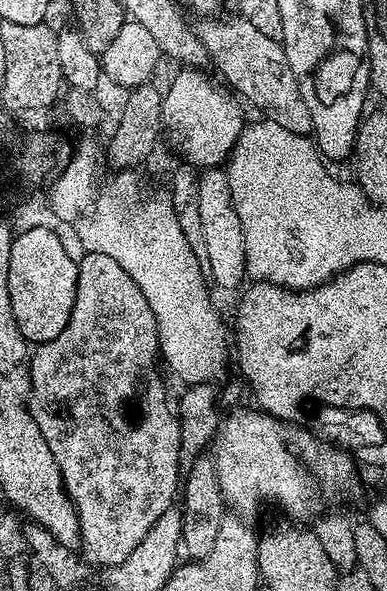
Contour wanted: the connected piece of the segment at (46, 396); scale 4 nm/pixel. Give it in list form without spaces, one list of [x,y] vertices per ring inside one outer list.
[[[86,252],[83,257],[78,260],[76,298],[72,306],[72,314],[68,318],[64,330],[60,330],[60,334],[56,334],[56,338],[37,345],[29,357],[31,392],[28,407],[32,420],[39,426],[40,433],[52,452],[52,458],[55,459],[56,466],[62,475],[66,493],[70,495],[70,500],[74,504],[82,535],[80,544],[83,549],[86,547],[87,553],[85,552],[85,555],[90,560],[94,559],[96,563],[100,564],[99,566],[109,566],[124,562],[128,558],[128,554],[135,550],[141,539],[152,528],[152,524],[175,503],[180,492],[180,465],[178,462],[180,426],[177,415],[172,411],[171,401],[170,404],[166,401],[166,388],[162,385],[161,378],[158,377],[158,364],[160,368],[158,331],[156,330],[156,320],[152,310],[148,310],[148,302],[144,298],[144,294],[140,294],[140,288],[132,282],[132,278],[128,278],[128,272],[116,262],[116,258],[95,252]]]

